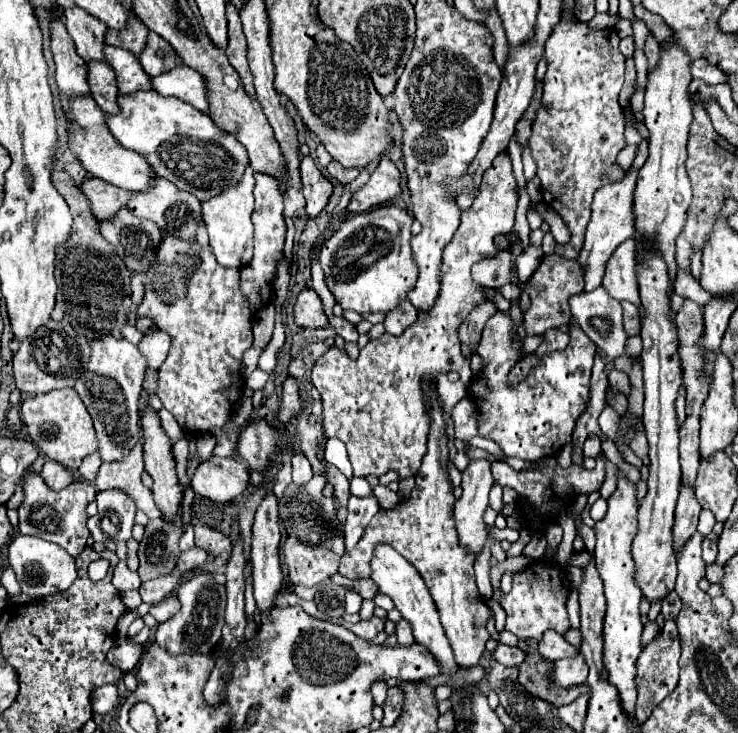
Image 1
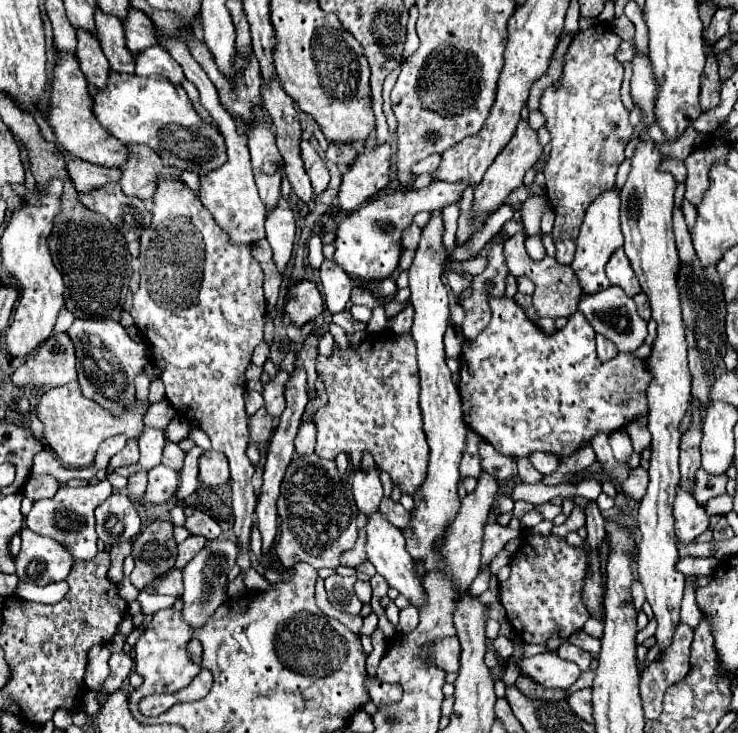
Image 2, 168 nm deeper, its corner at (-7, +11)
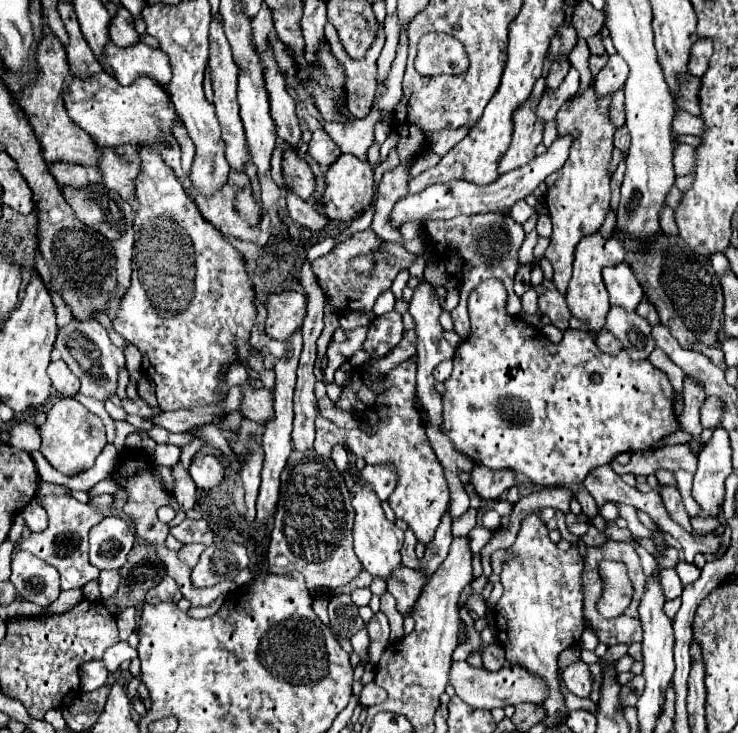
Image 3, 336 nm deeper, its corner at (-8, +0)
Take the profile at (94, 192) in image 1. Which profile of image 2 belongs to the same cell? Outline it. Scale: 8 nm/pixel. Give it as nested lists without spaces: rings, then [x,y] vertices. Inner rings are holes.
[[[70,159],[68,173],[80,193],[90,193],[94,189],[100,189],[106,183],[118,183],[120,175],[122,175],[120,169],[100,167],[100,165],[82,161],[82,159]]]

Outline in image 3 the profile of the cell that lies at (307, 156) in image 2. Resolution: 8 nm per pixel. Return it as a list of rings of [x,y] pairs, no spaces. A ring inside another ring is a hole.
[[[295,150],[283,152],[281,170],[283,170],[283,180],[285,180],[287,190],[295,192],[303,200],[307,200],[313,194],[313,190],[315,190],[313,172],[311,172],[309,164],[297,156]]]

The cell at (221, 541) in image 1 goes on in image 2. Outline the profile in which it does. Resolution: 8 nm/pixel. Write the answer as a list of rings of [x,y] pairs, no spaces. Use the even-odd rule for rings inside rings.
[[[194,511],[188,519],[186,519],[186,527],[192,531],[192,535],[202,535],[206,539],[216,539],[220,537],[222,529],[220,525],[206,513],[202,511]]]

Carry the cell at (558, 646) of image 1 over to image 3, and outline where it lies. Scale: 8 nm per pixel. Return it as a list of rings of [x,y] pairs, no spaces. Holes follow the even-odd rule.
[[[579,660],[579,662],[571,664],[569,668],[565,668],[563,680],[565,680],[565,686],[569,692],[573,692],[575,696],[581,696],[581,698],[589,698],[589,694],[591,694],[591,672],[589,672],[587,664],[583,664]]]

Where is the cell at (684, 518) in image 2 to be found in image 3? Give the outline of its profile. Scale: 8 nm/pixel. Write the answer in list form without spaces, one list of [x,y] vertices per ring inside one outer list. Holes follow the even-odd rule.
[[[665,484],[665,486],[659,488],[659,494],[661,494],[661,498],[663,498],[663,504],[665,504],[669,516],[671,516],[677,524],[681,524],[687,532],[693,532],[691,522],[689,522],[689,514],[685,512],[685,508],[683,508],[683,504],[681,504],[681,494],[677,492],[677,488]]]

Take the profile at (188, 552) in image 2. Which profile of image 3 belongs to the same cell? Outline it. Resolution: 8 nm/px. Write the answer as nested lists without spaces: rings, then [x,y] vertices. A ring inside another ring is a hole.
[[[187,544],[187,546],[183,546],[183,548],[179,550],[179,558],[181,558],[189,568],[193,568],[193,566],[197,564],[197,560],[199,560],[199,556],[201,556],[203,550],[205,550],[203,544]]]

